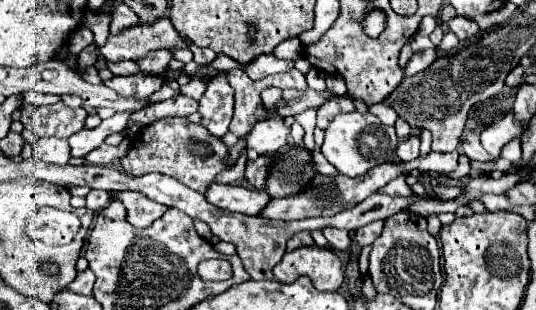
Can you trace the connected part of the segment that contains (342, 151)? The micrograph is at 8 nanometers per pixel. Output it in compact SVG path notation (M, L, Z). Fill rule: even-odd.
M359 111L337 115L325 129L325 141L321 147L327 161L333 163L347 177L359 177L379 163L397 161L395 149L397 149L395 127L383 125L379 117L373 113L359 113Z

